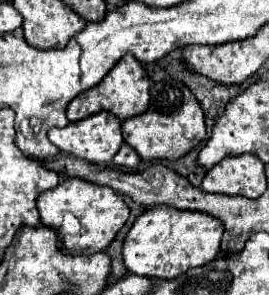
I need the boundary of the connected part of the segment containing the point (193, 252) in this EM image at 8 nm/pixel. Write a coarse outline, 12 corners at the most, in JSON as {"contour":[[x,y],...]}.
{"contour":[[152,206],[124,238],[124,266],[176,278],[220,252],[204,212]]}

